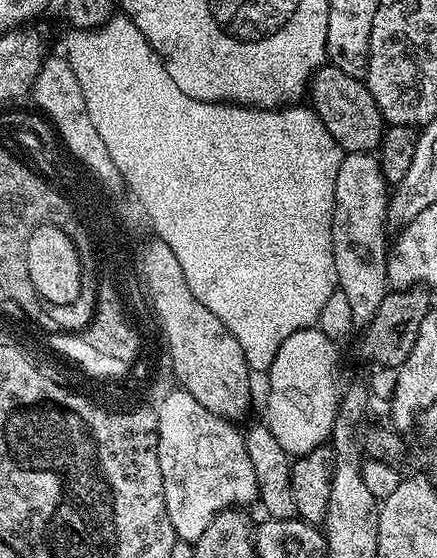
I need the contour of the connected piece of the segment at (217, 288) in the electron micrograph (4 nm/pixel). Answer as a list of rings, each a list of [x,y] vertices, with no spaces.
[[[114,16],[109,22],[98,27],[97,30],[72,30],[69,35],[66,57],[70,68],[74,68],[74,76],[78,76],[78,84],[82,88],[82,96],[86,100],[86,112],[90,112],[90,120],[94,120],[94,128],[98,128],[98,136],[102,136],[102,144],[106,144],[106,152],[110,152],[110,160],[116,162],[121,179],[129,185],[131,197],[135,201],[136,198],[140,201],[140,206],[144,209],[144,214],[148,217],[149,224],[156,229],[153,231],[157,235],[162,236],[164,242],[170,244],[170,252],[174,252],[174,256],[178,256],[178,264],[182,266],[182,272],[186,272],[186,282],[188,287],[194,292],[194,296],[198,296],[198,300],[202,300],[202,304],[206,304],[206,308],[210,308],[210,312],[220,315],[222,324],[226,324],[226,328],[232,333],[234,340],[238,340],[238,344],[244,353],[244,359],[248,362],[249,371],[267,371],[269,363],[274,360],[276,347],[282,344],[284,338],[299,330],[296,326],[296,310],[312,312],[312,324],[316,324],[323,305],[326,304],[326,300],[330,298],[333,290],[337,289],[334,256],[332,255],[332,209],[334,208],[334,180],[338,177],[338,164],[342,157],[340,145],[336,143],[334,136],[330,136],[330,132],[324,130],[321,122],[317,122],[315,114],[311,113],[309,107],[304,104],[289,104],[279,108],[265,108],[263,106],[238,106],[234,102],[203,102],[202,100],[194,100],[190,96],[186,96],[186,92],[182,92],[182,88],[178,88],[178,84],[174,84],[174,80],[170,80],[164,63],[152,51],[152,46],[146,40],[146,36],[142,36],[142,32],[138,32],[138,28],[134,28],[134,24],[128,18]]]

